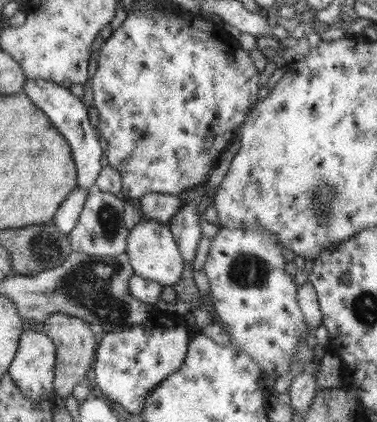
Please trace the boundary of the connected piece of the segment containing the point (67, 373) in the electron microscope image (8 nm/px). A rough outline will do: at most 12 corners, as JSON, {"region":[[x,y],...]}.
{"region":[[50,314],[54,394],[65,399],[95,362],[95,335],[80,318]]}

